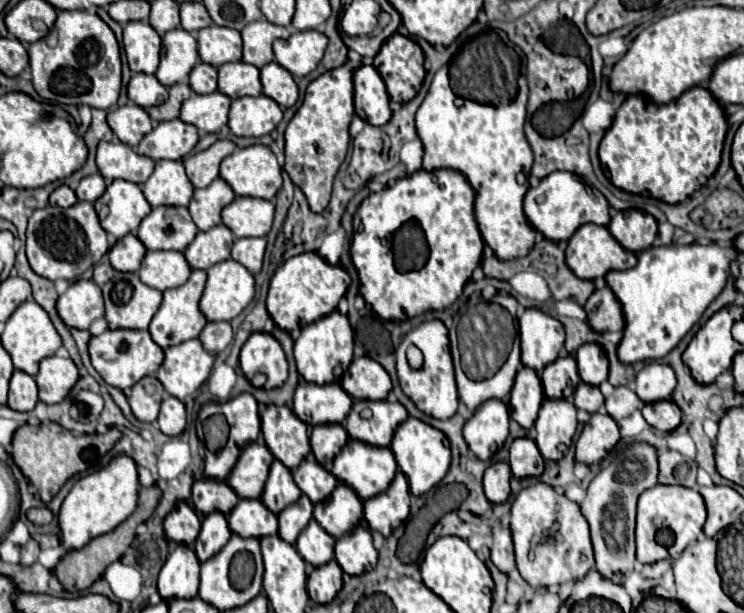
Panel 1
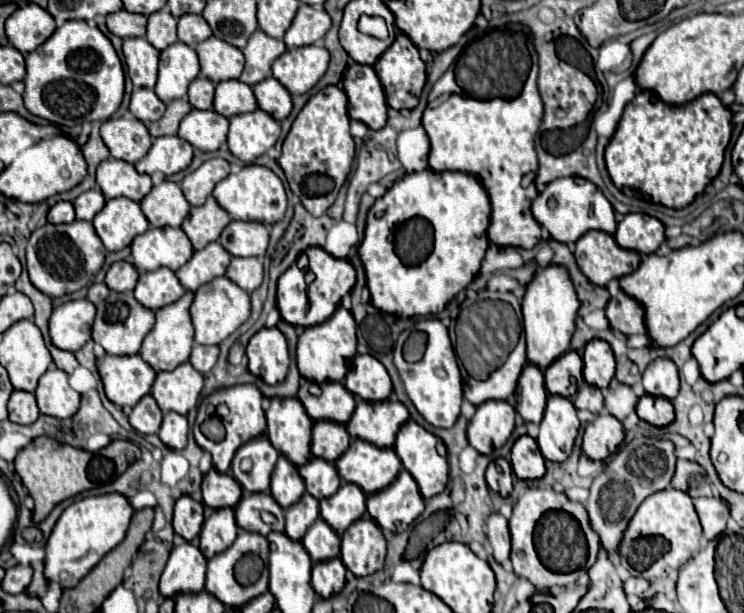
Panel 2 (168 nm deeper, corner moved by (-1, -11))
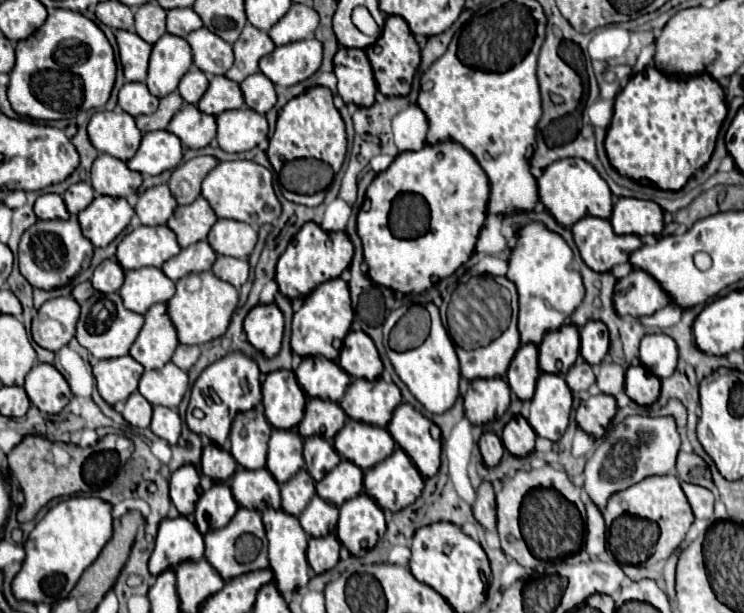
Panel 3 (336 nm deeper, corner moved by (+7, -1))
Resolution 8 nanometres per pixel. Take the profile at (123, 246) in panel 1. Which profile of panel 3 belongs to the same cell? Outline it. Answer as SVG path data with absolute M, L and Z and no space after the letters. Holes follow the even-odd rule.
M116 258L102 262L92 276L92 284L98 292L116 292L124 282L124 268Z

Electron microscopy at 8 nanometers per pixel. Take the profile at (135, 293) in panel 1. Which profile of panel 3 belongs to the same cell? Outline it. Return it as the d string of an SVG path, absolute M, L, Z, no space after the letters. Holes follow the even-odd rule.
M94 292L88 300L82 302L82 314L76 326L76 338L96 358L116 358L128 354L142 324L144 324L144 316L124 308L118 292L110 292L110 294Z

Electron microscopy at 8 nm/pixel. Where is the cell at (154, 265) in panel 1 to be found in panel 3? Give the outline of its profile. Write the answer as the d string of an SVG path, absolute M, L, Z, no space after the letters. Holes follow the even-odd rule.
M154 266L126 272L126 280L120 288L124 306L138 314L144 314L156 302L168 302L174 292L174 282Z

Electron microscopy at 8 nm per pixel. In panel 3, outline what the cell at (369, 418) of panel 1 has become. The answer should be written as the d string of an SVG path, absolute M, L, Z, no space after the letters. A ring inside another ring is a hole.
M382 378L352 380L352 384L348 386L348 390L340 402L346 416L372 424L372 426L380 426L380 428L388 426L392 412L400 404L402 404L402 396L400 396L400 390L396 388L396 384L392 384L392 382L386 384Z

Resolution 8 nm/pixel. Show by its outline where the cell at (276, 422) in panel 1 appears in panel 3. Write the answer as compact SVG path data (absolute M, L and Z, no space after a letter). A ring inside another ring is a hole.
M276 370L266 376L262 384L262 406L266 420L274 430L292 430L300 424L306 396L292 370Z

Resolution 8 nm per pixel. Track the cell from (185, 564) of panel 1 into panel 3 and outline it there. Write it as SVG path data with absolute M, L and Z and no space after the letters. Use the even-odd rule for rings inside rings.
M186 516L174 520L166 518L158 528L156 548L150 556L150 574L158 576L182 562L198 562L202 556L204 540L196 530L196 524Z

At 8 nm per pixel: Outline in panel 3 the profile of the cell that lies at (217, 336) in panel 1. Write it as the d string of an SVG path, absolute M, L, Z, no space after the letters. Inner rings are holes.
M180 344L172 356L172 362L176 366L180 366L182 370L188 370L192 364L196 364L200 358L200 346L188 346L188 344Z

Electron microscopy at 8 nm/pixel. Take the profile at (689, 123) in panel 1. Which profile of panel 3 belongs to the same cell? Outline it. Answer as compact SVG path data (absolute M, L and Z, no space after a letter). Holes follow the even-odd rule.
M646 68L632 76L616 96L614 116L604 140L610 164L632 180L650 180L660 190L682 190L688 178L708 164L726 118L724 90L708 74L678 78Z

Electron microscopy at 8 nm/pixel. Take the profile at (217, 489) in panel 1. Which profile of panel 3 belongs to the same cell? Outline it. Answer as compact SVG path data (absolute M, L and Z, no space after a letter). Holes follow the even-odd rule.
M208 444L202 452L202 462L200 462L200 470L202 474L210 476L214 482L226 482L230 480L230 476L236 472L236 462L232 462L232 456L216 446L216 444Z

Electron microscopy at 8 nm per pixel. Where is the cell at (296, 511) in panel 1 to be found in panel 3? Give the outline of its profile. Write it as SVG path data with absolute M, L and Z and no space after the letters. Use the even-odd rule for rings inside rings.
M300 470L294 478L290 478L286 484L280 486L282 494L282 510L290 516L300 516L302 510L312 500L314 492L314 480L308 476L306 470Z

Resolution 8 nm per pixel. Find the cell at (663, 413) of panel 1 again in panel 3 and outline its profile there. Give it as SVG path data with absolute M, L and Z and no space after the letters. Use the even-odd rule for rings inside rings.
M632 364L626 370L626 394L640 406L650 406L660 396L660 380L654 374L648 374L644 366Z

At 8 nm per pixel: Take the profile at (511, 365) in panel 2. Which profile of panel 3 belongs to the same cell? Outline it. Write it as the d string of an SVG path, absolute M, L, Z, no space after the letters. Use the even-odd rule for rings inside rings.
M512 320L508 330L486 348L476 348L470 352L458 348L456 354L460 360L462 378L466 378L468 382L478 378L502 378L518 348L520 348L520 336L516 320Z

